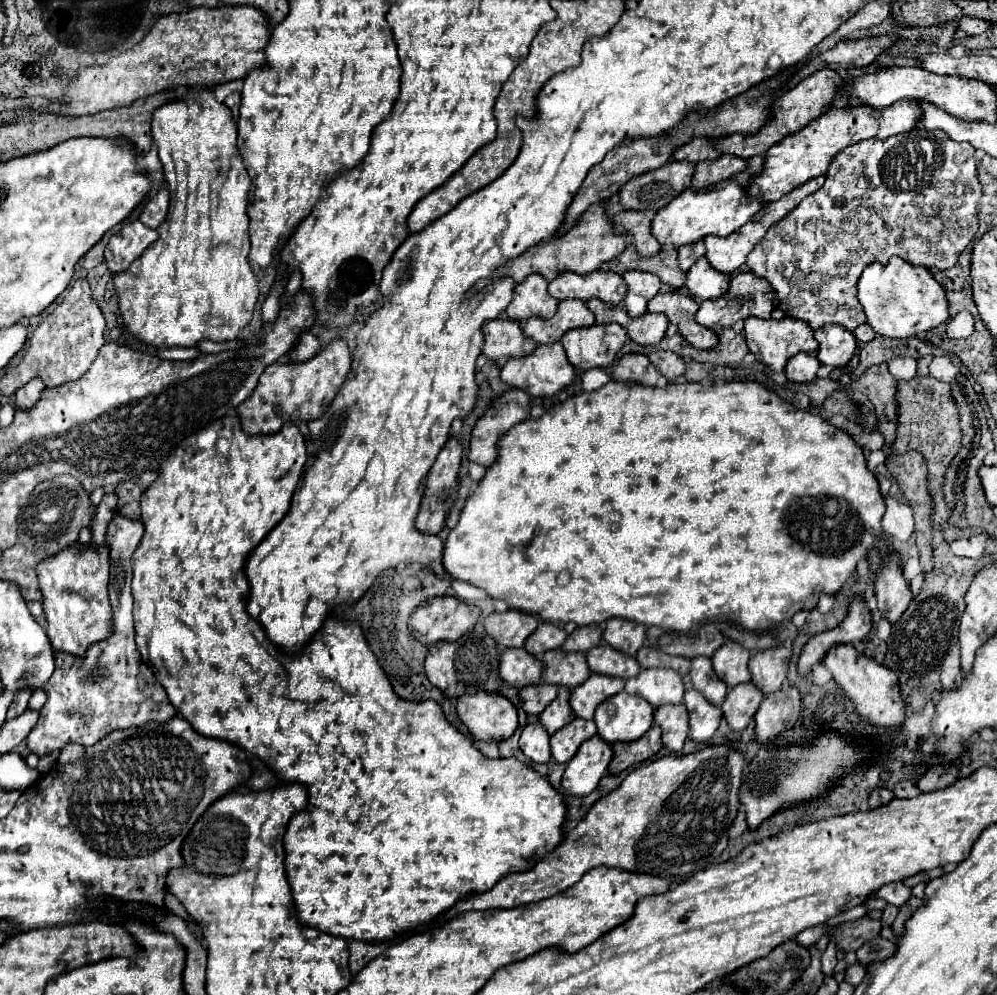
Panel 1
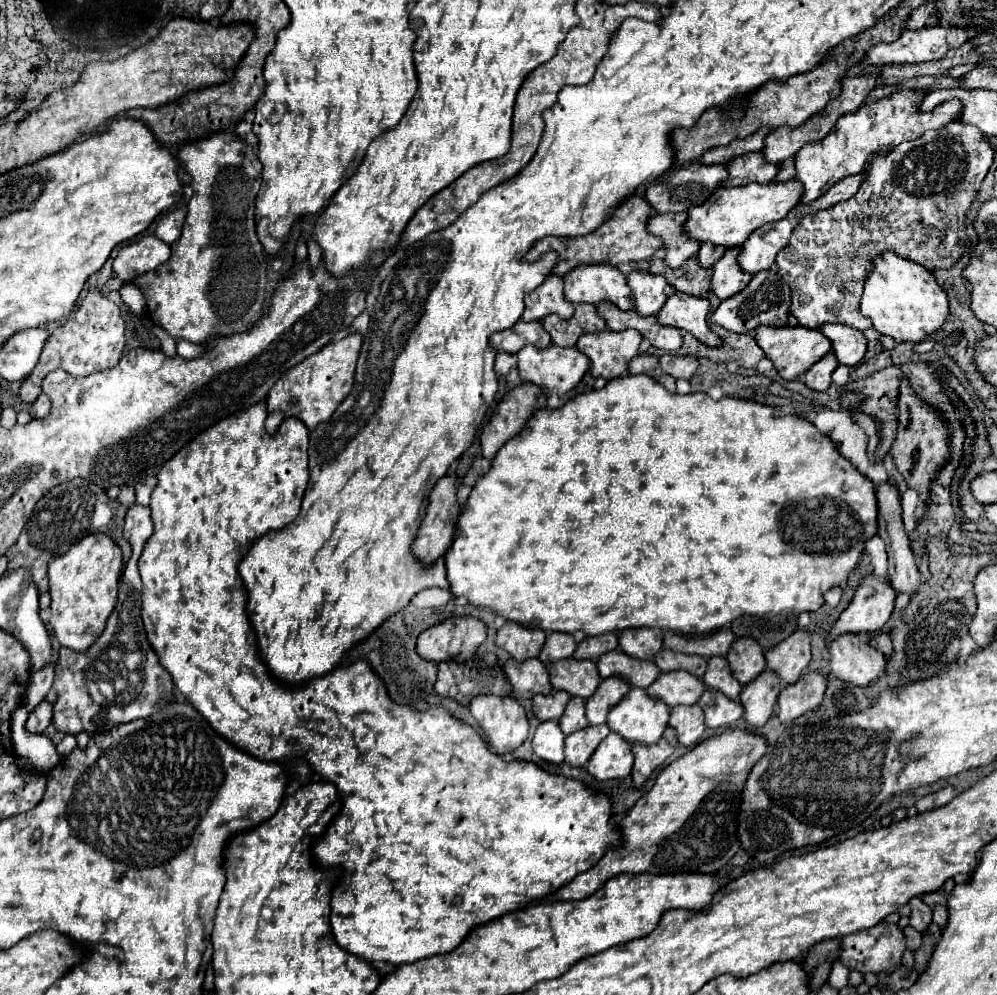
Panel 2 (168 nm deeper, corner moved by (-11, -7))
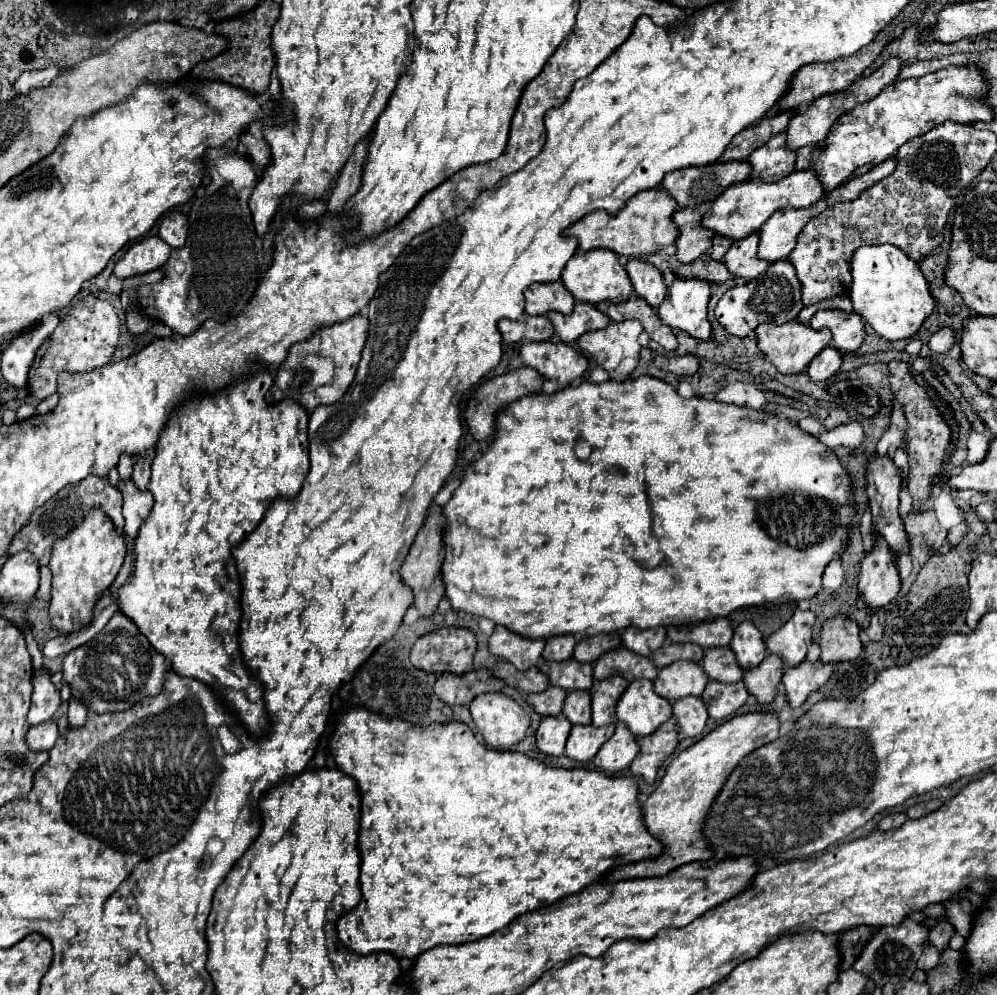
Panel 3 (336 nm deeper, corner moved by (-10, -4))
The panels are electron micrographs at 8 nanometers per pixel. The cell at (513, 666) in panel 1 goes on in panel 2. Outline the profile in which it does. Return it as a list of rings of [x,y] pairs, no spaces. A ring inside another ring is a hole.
[[[530,658],[526,662],[508,660],[504,664],[504,672],[512,682],[514,694],[520,698],[532,698],[536,694],[552,692],[548,668],[538,658]]]

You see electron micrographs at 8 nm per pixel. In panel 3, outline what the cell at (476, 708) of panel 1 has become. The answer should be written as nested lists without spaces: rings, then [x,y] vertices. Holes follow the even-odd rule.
[[[483,693],[471,701],[469,711],[487,745],[507,749],[525,739],[529,717],[515,699],[503,693]]]

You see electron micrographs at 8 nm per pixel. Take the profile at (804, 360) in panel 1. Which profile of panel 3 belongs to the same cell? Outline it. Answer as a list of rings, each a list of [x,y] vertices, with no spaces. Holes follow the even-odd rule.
[[[825,347],[825,349],[813,359],[813,363],[807,367],[807,375],[811,377],[813,383],[827,381],[827,379],[833,377],[833,375],[837,373],[837,369],[841,367],[841,359],[843,359],[843,355],[839,355],[839,351],[835,351],[833,347]]]

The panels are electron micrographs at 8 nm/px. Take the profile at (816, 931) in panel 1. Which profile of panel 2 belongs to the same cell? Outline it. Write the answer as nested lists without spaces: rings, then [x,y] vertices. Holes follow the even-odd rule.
[[[880,922],[874,928],[860,930],[856,934],[848,934],[842,938],[842,952],[840,960],[848,970],[858,970],[862,974],[892,974],[902,966],[902,954],[906,950],[906,938],[898,924],[892,922]]]

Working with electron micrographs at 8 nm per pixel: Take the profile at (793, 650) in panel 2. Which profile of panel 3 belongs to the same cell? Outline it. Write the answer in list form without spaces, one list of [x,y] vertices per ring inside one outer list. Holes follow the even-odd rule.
[[[797,609],[795,615],[765,641],[769,653],[779,655],[787,667],[797,667],[801,661],[805,661],[807,649],[811,645],[813,623],[813,611]]]

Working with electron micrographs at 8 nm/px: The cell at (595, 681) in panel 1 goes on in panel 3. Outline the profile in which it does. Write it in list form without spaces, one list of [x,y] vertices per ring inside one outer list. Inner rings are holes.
[[[613,675],[609,679],[603,679],[597,683],[591,695],[591,705],[593,705],[593,725],[609,725],[617,723],[615,717],[615,703],[619,701],[621,693],[627,689],[627,681],[619,675]]]

